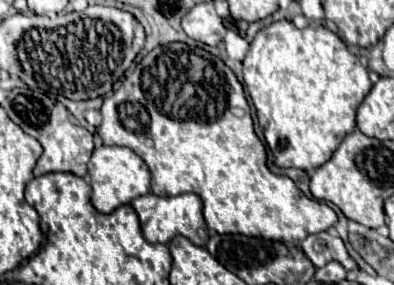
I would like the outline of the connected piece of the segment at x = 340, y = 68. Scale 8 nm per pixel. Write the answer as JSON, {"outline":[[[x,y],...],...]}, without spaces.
{"outline":[[[285,19],[273,21],[255,35],[243,59],[243,77],[257,109],[267,147],[273,153],[273,163],[277,167],[297,167],[303,171],[321,167],[331,159],[343,137],[355,129],[355,111],[371,89],[367,69],[359,63],[359,57],[347,51],[347,45],[333,31],[325,27],[297,29]]]}

